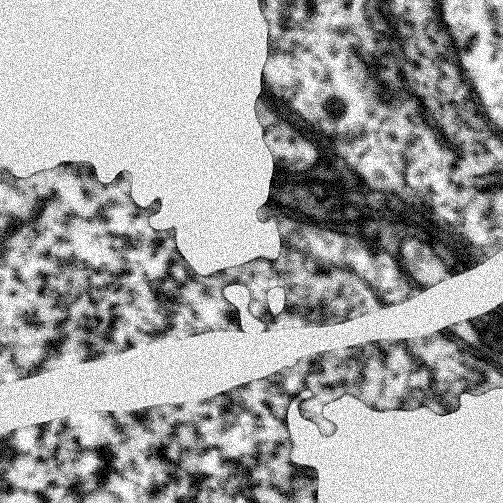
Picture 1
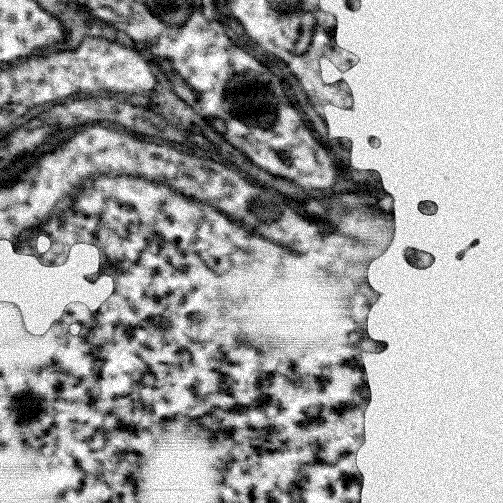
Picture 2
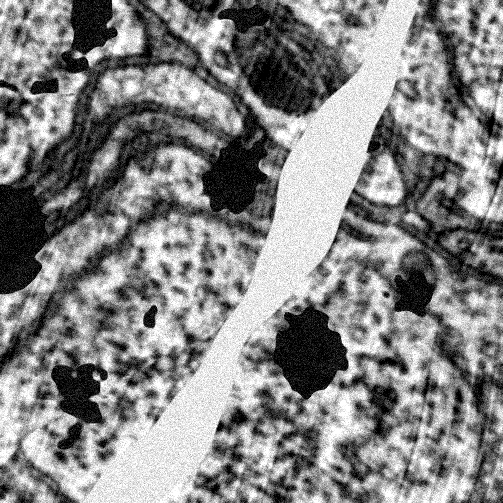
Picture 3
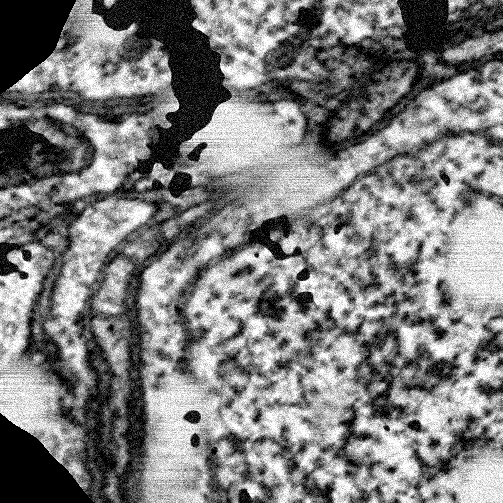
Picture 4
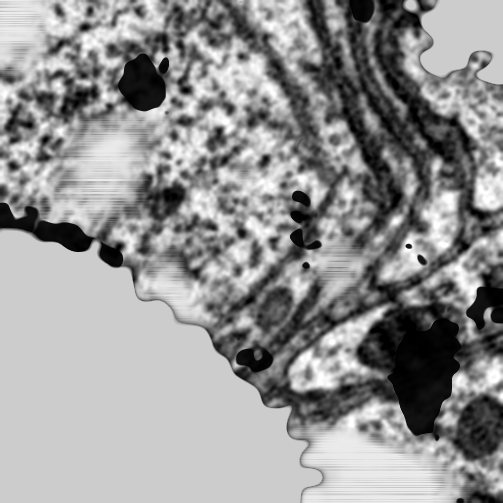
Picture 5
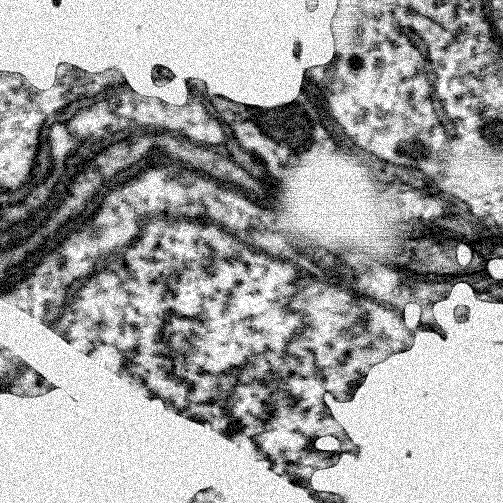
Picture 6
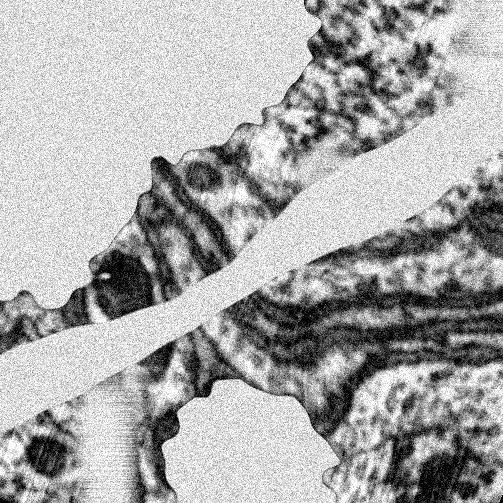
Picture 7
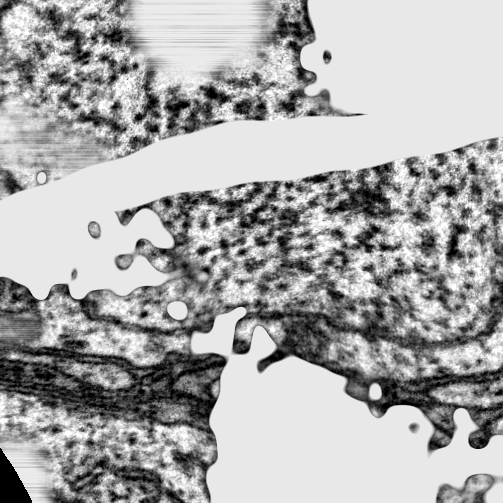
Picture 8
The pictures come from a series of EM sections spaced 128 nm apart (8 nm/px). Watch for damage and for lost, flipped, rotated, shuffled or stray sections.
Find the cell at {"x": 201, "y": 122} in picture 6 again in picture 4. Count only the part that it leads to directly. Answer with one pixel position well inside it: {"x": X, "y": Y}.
{"x": 105, "y": 223}

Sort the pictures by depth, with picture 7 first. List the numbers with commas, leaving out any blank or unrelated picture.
7, 3, 5, 6, 4, 2, 8, 1

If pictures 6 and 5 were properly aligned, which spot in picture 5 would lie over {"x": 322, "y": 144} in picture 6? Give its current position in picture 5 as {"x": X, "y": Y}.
{"x": 364, "y": 364}

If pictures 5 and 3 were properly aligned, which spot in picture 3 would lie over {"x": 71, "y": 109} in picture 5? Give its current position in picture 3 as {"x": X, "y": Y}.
{"x": 216, "y": 471}

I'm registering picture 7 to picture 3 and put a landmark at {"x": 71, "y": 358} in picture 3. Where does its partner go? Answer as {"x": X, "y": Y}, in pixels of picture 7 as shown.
{"x": 471, "y": 191}

